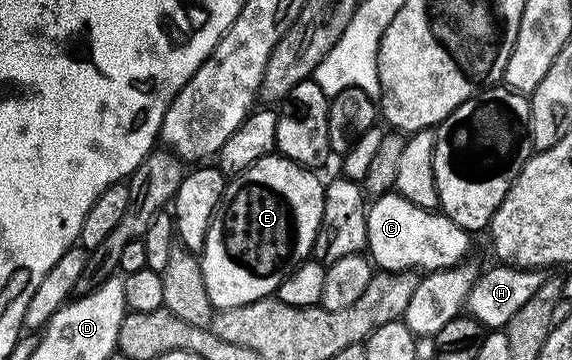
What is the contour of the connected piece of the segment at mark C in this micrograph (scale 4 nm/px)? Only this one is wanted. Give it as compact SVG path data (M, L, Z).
M394 192L380 194L367 207L366 253L379 270L432 272L460 265L471 246L472 235L442 213L417 208Z

